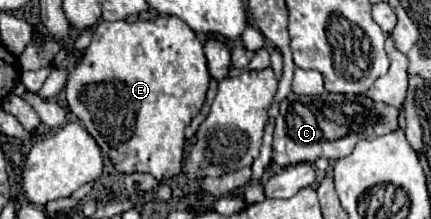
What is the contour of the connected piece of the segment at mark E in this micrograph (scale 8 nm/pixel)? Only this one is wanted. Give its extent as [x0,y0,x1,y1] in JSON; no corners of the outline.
[65,16,211,200]

